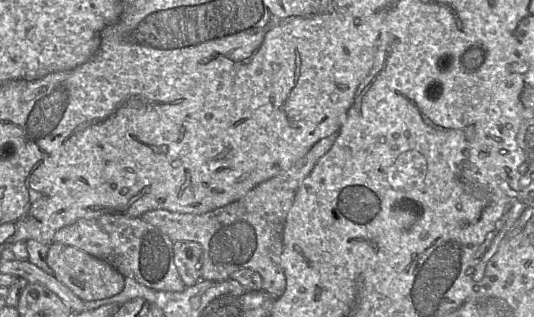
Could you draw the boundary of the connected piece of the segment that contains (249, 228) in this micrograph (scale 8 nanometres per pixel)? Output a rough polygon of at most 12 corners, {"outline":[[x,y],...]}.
{"outline":[[339,132],[289,170],[204,214],[141,218],[202,246],[203,280],[259,273],[286,289],[283,232],[296,192]]}

